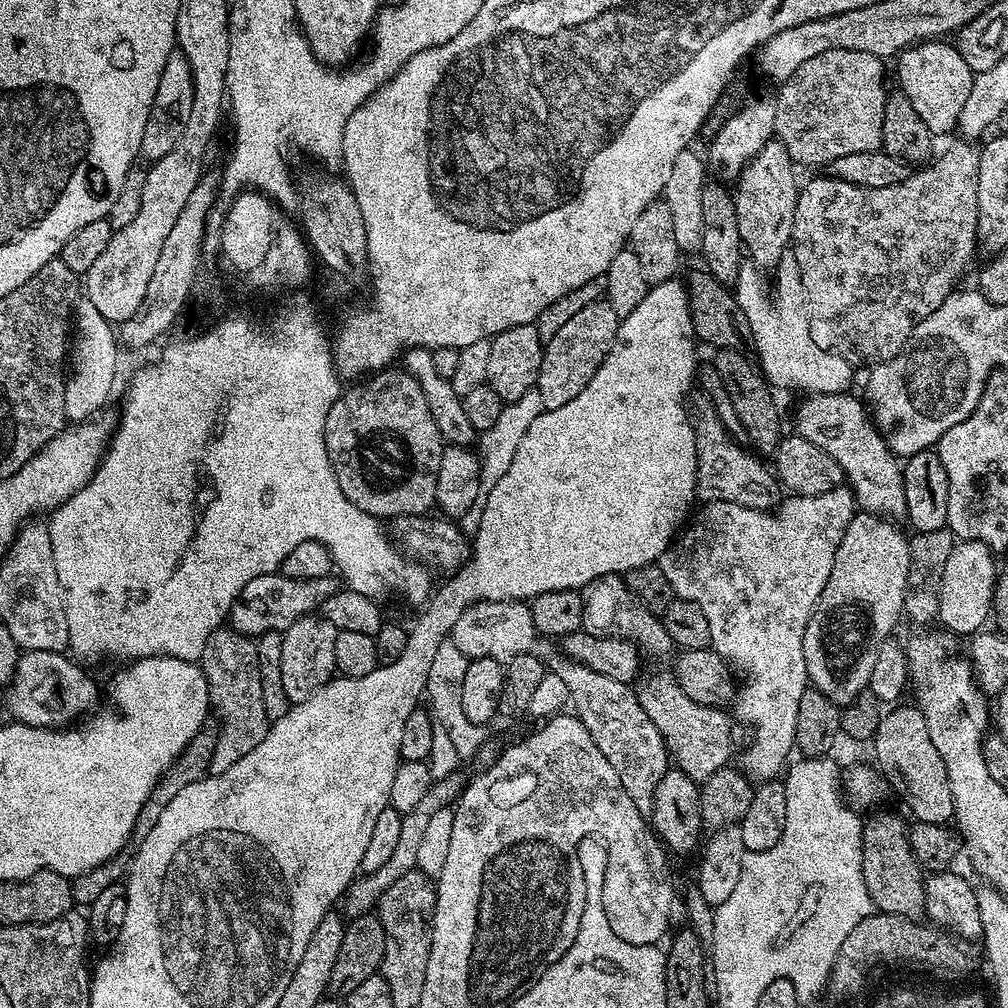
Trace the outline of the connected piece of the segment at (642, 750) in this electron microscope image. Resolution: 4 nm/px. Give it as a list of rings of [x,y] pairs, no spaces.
[[[560,650],[543,653],[542,659],[547,671],[558,674],[558,678],[566,682],[571,711],[580,719],[582,726],[586,726],[590,738],[594,738],[594,746],[602,750],[602,758],[606,758],[606,762],[614,766],[614,774],[618,774],[618,782],[622,782],[622,790],[630,794],[630,802],[634,802],[634,806],[638,806],[640,812],[651,813],[654,790],[658,790],[658,782],[662,782],[662,778],[670,771],[670,757],[658,726],[654,726],[654,722],[650,722],[650,714],[642,710],[642,704],[636,697],[635,687],[632,684],[618,682],[614,678],[606,678],[606,674],[598,674],[596,670],[590,670],[590,666],[582,666],[574,662]]]

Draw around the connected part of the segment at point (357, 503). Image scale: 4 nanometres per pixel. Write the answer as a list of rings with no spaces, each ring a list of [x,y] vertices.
[[[389,366],[353,384],[356,385],[349,392],[341,391],[337,395],[336,401],[328,406],[326,426],[322,429],[326,450],[328,451],[328,462],[336,475],[336,484],[342,486],[344,499],[349,500],[353,508],[362,510],[367,516],[375,516],[377,518],[385,518],[384,516],[389,516],[389,518],[423,516],[431,513],[436,503],[438,466],[442,463],[442,454],[444,453],[446,442],[440,437],[438,426],[434,426],[434,418],[430,418],[430,406],[426,406],[426,394],[422,394],[422,388],[418,386],[418,382],[409,372],[405,372],[396,366]]]

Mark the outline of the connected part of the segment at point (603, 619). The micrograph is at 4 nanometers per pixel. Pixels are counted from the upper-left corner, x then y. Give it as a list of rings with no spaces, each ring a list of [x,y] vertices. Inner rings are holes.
[[[599,576],[582,589],[584,613],[582,614],[583,631],[602,638],[622,638],[636,645],[641,653],[656,656],[659,652],[673,651],[674,645],[670,634],[666,634],[663,619],[657,613],[650,612],[628,588],[627,579],[619,576]]]

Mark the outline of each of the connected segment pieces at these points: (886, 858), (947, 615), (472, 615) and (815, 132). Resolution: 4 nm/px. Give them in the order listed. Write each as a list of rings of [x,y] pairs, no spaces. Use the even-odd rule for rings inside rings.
[[[876,810],[863,821],[861,830],[862,875],[873,905],[879,911],[914,920],[925,915],[925,873],[914,858],[908,841],[908,824],[892,812]]]
[[[977,540],[953,543],[946,570],[942,570],[939,623],[957,637],[971,637],[989,623],[992,616],[992,595],[996,585],[998,560],[992,549]],[[996,559],[996,560],[995,560]],[[960,635],[960,636],[959,636]]]
[[[480,600],[470,605],[458,622],[454,622],[450,639],[468,660],[494,658],[507,662],[529,655],[535,649],[532,647],[538,641],[538,633],[532,609],[527,603],[519,600]]]
[[[826,50],[826,54],[818,54],[802,62],[802,66],[798,66],[798,70],[794,70],[794,74],[790,74],[790,78],[779,85],[777,92],[780,93],[775,93],[774,96],[774,136],[786,148],[786,154],[793,165],[828,166],[834,158],[842,158],[846,154],[881,151],[882,118],[890,91],[889,85],[884,85],[884,64],[885,61],[881,57],[869,52]]]

